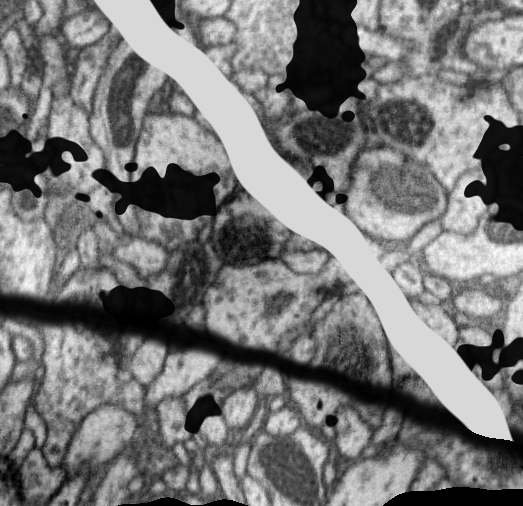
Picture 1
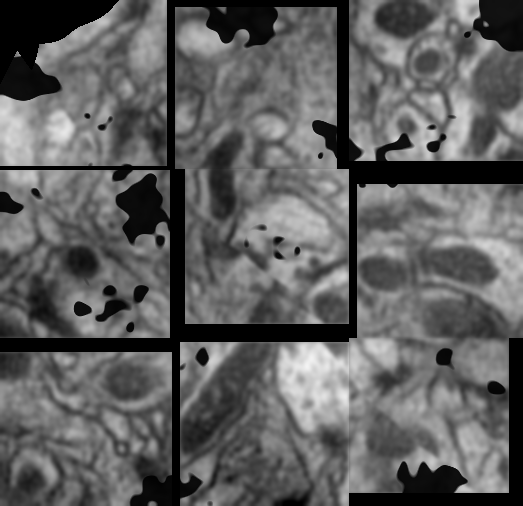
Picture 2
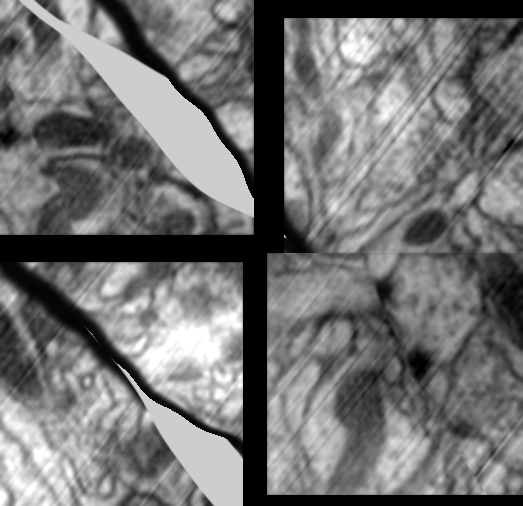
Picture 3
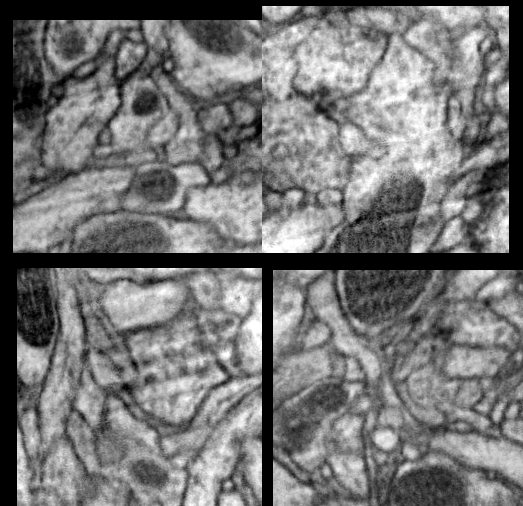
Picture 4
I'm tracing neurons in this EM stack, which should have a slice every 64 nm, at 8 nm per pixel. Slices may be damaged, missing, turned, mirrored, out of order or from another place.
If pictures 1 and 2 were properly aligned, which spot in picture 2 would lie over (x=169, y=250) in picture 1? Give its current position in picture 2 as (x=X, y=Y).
(x=247, y=289)

